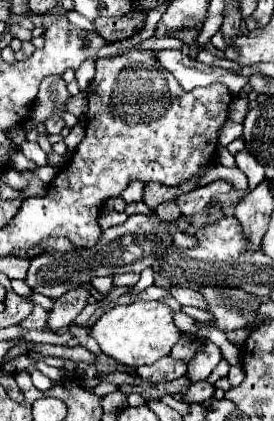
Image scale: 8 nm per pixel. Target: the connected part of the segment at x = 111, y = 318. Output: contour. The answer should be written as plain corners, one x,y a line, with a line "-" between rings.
134,302
130,306
116,306
102,314
102,318
90,330
90,336
98,342
102,354
114,358
126,366
152,364
162,356
168,356
182,332
172,320
172,310
162,302

